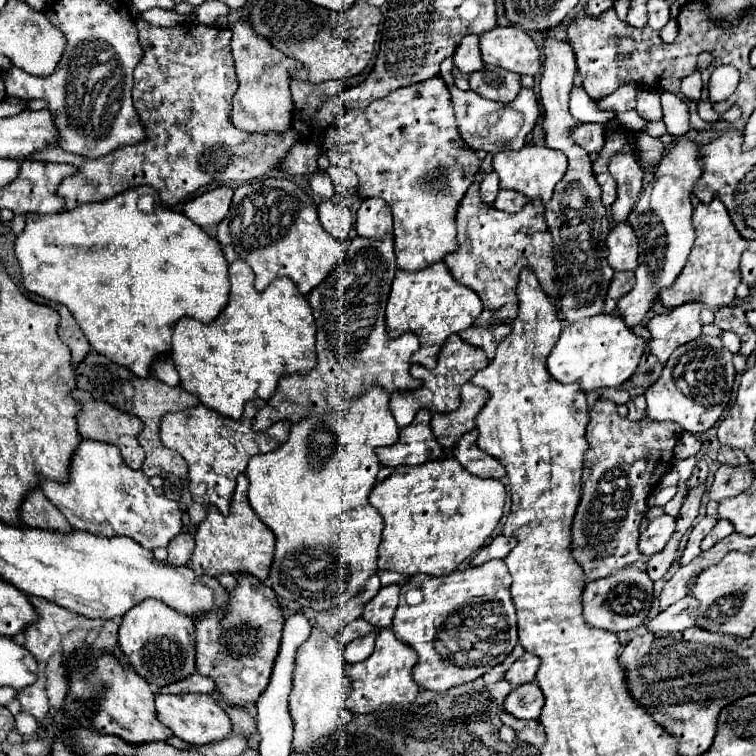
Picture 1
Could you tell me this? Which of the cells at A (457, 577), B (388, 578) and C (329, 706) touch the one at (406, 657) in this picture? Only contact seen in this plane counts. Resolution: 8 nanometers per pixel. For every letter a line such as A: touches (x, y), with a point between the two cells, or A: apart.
A: touches (413, 650)
B: apart
C: touches (351, 685)

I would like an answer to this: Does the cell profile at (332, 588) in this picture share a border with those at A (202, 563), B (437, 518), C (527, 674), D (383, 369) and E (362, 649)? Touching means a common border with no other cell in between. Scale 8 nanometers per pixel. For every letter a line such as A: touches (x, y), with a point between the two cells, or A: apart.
A: touches (263, 522)
B: touches (382, 521)
C: apart
D: touches (367, 387)
E: apart

